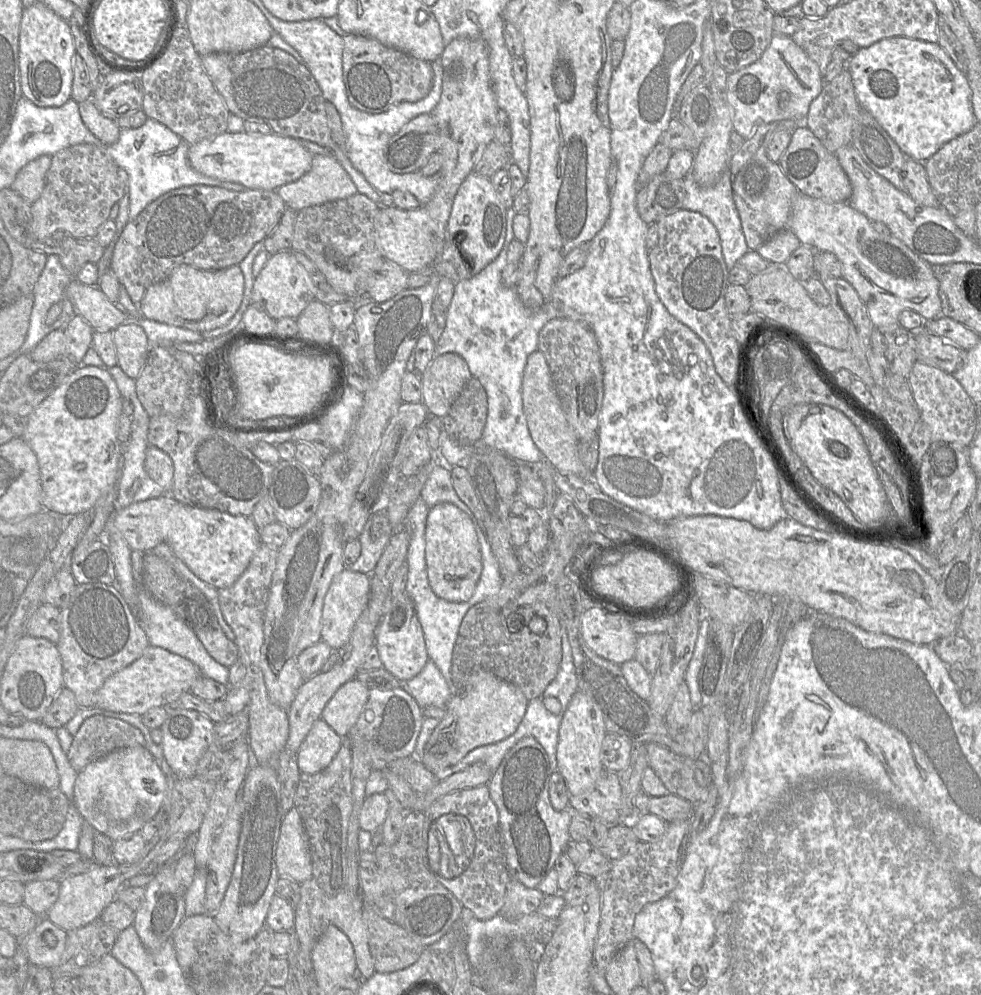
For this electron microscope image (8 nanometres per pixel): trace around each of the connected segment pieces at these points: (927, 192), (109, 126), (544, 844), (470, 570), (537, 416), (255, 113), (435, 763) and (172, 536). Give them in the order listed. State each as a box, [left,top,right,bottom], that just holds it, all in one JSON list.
[[902,157,940,207],[79,99,120,145],[488,736,573,889],[425,503,482,602],[522,350,594,480],[201,46,333,149],[420,670,528,771],[164,502,261,590]]

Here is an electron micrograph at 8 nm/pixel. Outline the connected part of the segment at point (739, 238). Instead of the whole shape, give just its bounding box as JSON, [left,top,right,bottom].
[682,169,750,270]

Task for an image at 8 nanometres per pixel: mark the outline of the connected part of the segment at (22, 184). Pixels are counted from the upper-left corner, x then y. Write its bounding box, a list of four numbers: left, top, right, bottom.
[10,155,52,204]

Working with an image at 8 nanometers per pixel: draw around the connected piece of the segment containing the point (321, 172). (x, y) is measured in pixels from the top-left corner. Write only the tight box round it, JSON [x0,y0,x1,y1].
[276,154,357,212]

